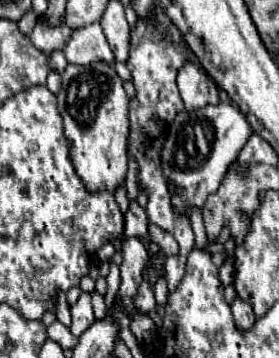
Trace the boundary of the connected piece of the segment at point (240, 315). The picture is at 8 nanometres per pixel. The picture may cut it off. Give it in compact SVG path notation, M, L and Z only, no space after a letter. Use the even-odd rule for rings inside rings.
M234 297L234 301L232 301L232 315L234 315L236 325L242 327L242 329L252 327L252 323L256 321L256 315L254 315L250 303L242 301L240 297Z

